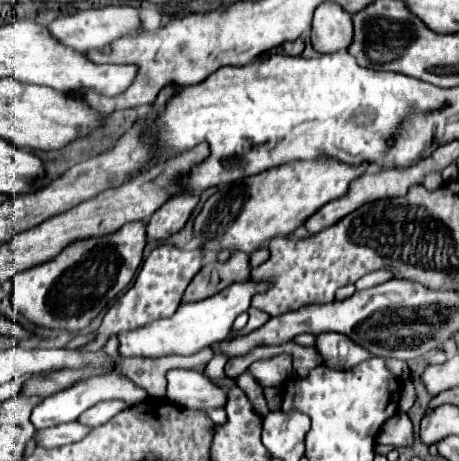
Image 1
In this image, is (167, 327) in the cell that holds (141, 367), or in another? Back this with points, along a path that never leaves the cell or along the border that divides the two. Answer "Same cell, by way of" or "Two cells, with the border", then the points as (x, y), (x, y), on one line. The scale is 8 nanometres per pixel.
Two cells, with the border (120, 360), (135, 357), (154, 359), (157, 357), (172, 354), (191, 356), (200, 352), (200, 350), (211, 347)

